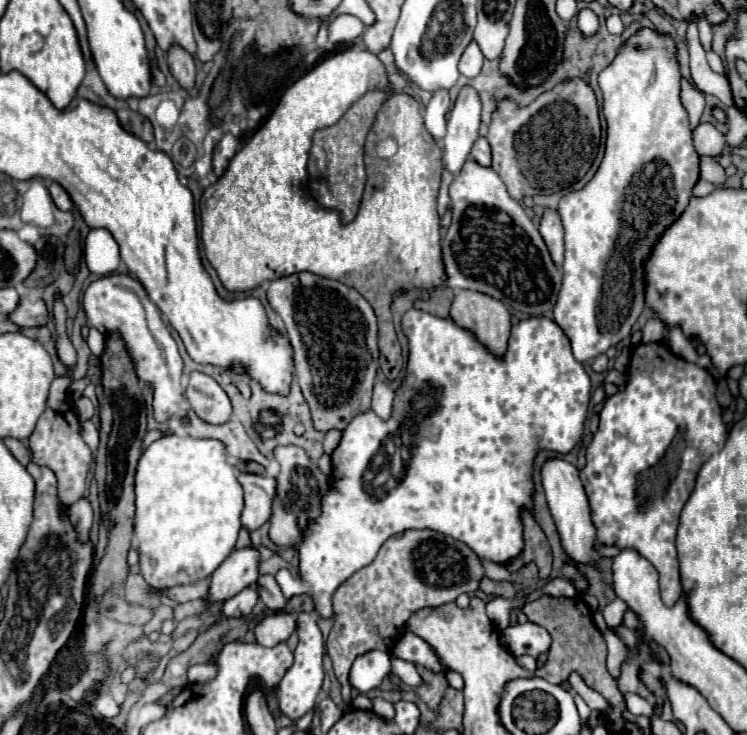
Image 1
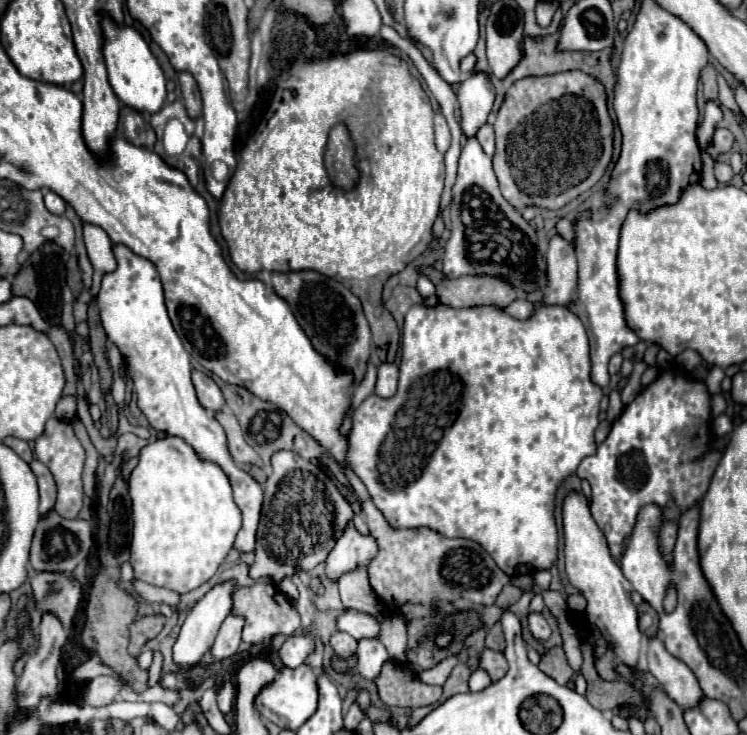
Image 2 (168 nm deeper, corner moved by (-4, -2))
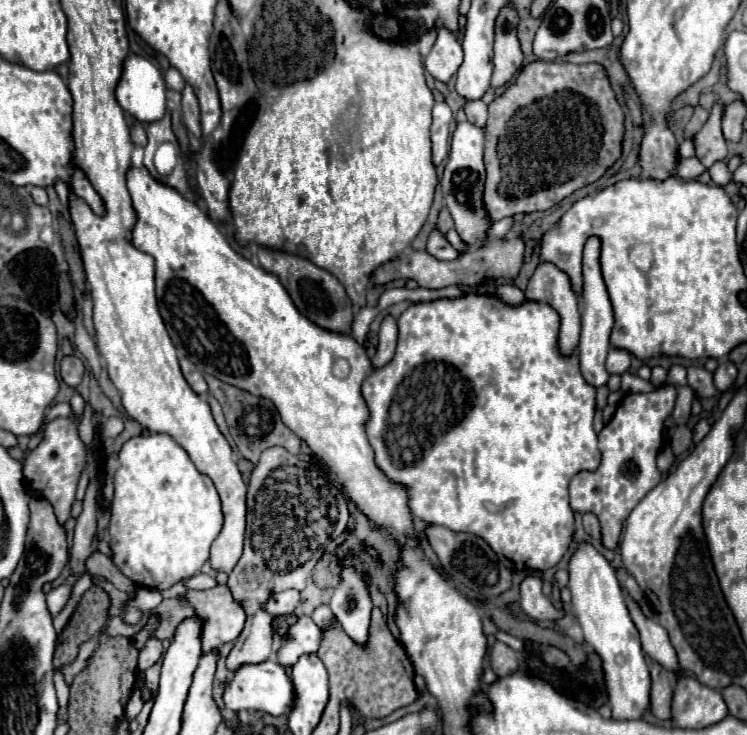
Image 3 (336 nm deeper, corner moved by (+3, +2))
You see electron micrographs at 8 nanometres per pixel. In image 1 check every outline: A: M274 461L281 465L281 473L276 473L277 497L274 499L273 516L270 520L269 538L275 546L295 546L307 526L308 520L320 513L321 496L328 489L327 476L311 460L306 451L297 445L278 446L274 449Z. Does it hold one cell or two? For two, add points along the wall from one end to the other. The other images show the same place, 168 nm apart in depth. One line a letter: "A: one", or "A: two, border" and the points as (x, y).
A: one

